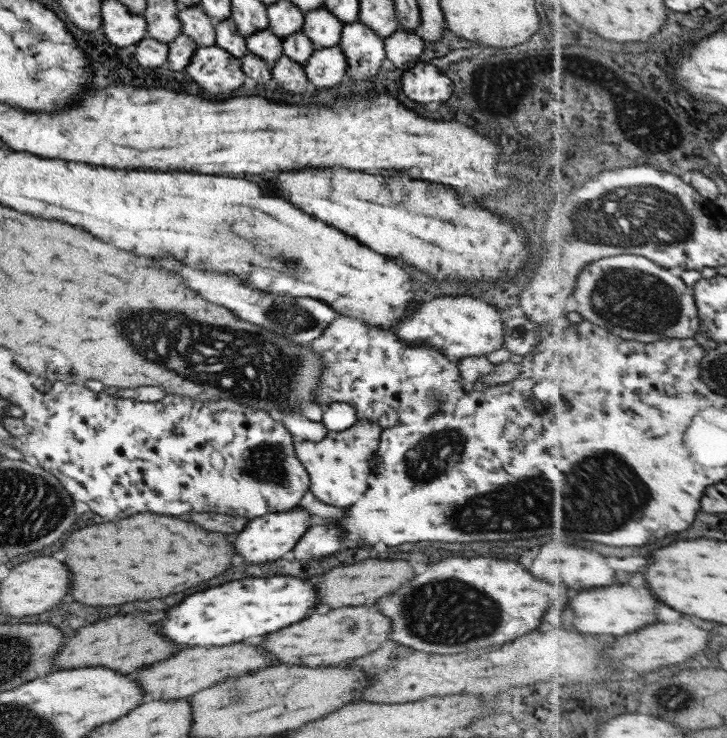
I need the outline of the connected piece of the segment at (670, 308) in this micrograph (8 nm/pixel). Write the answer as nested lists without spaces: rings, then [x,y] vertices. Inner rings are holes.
[[[634,254],[586,262],[572,294],[572,315],[607,328],[627,340],[644,343],[691,338],[700,332],[700,310],[680,273],[649,257]]]

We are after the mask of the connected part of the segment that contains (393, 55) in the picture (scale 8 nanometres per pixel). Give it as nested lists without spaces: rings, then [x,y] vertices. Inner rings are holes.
[[[398,28],[391,36],[383,38],[383,46],[393,71],[397,73],[399,70],[401,74],[403,68],[406,69],[416,62],[424,43],[414,32]]]

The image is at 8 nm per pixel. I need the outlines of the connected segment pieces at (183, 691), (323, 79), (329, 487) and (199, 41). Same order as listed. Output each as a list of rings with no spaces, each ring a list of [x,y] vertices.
[[[231,644],[229,648],[183,648],[179,654],[169,656],[137,672],[135,682],[141,688],[141,694],[149,696],[151,700],[177,700],[191,696],[201,688],[219,682],[225,676],[241,676],[249,670],[263,668],[267,662],[269,658],[263,652],[259,652],[259,648],[245,644]]]
[[[339,46],[315,48],[303,65],[303,73],[312,90],[325,90],[346,80],[345,56]]]
[[[356,419],[355,424],[345,430],[327,431],[319,442],[293,440],[297,460],[308,474],[308,490],[315,499],[329,506],[345,508],[363,496],[381,431],[381,425],[371,419]]]
[[[198,5],[179,7],[177,18],[181,22],[181,34],[187,34],[197,48],[214,44],[214,21]]]

